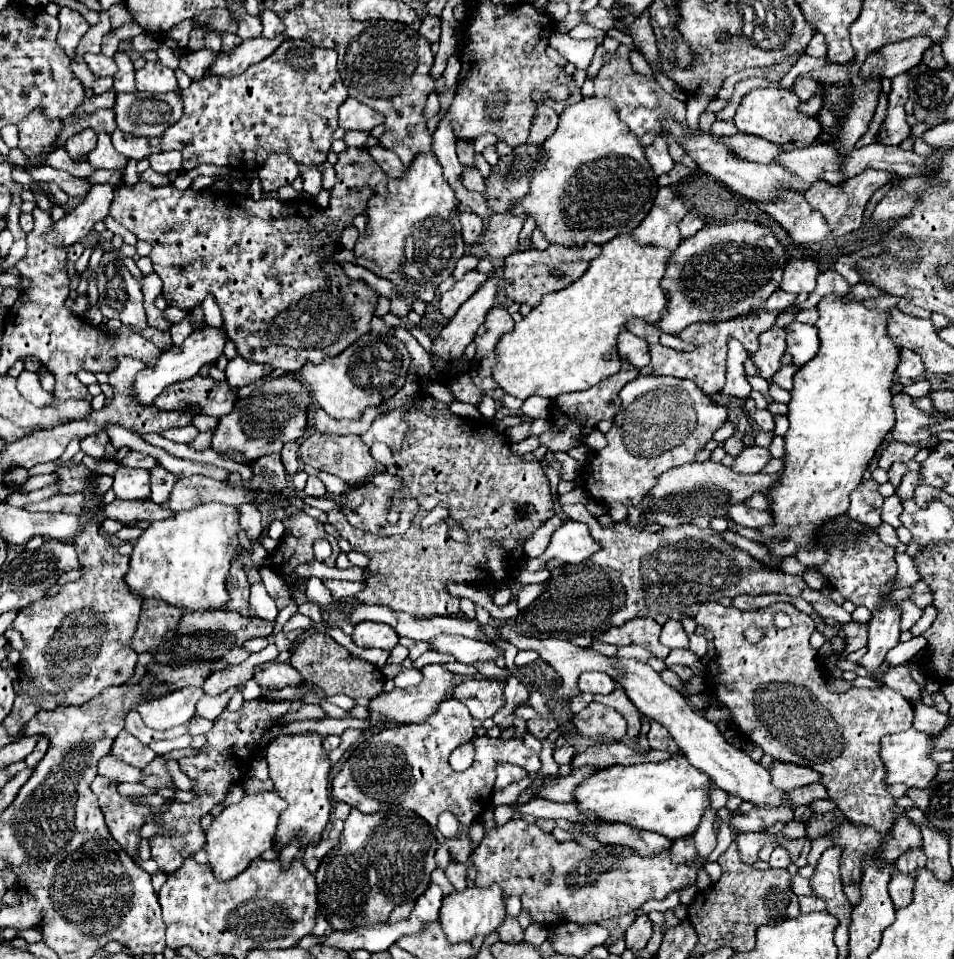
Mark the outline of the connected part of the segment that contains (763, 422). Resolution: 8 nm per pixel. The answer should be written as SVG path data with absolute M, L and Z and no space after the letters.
M752 398L746 400L746 408L748 408L750 416L752 416L754 422L760 426L762 432L772 432L772 430L774 430L774 416L772 416L768 410L760 410L760 408L756 408Z

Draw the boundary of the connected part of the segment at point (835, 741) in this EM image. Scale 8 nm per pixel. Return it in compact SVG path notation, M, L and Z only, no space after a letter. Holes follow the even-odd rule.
M712 600L700 606L696 624L714 634L714 644L720 656L718 674L708 676L710 690L718 702L732 712L734 724L748 736L748 740L758 744L776 760L816 770L822 776L824 788L830 790L830 798L838 804L850 822L858 826L872 826L878 832L888 832L896 814L890 812L894 798L886 792L886 768L878 758L878 742L886 734L912 728L912 704L888 686L874 690L852 688L844 694L832 694L826 686L826 670L820 664L816 650L808 642L810 634L816 630L816 624L808 614L800 612L792 604L772 604L756 610L740 610L736 606L722 606L720 602ZM778 610L790 610L792 624L784 630L774 626L774 614ZM750 626L768 630L760 644L750 644L742 636L742 632Z

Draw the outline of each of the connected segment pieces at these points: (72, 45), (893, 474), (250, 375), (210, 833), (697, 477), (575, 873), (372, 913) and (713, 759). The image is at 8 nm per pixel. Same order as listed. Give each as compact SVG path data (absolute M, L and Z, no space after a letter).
M60 8L58 20L60 20L58 44L68 54L68 58L72 60L76 54L76 46L78 46L80 38L86 34L86 30L90 28L90 24L84 20L84 16L80 12L70 10L70 8Z
M910 460L910 462L896 462L896 464L888 470L888 482L890 482L894 488L898 488L902 476L904 476L906 472L910 472L910 470L920 470L920 464L918 464L916 460Z
M236 356L234 360L228 362L228 368L226 368L226 378L228 378L228 384L234 386L234 388L242 388L242 386L248 386L264 376L268 376L274 368L268 366L268 364L256 364L256 362L250 362L250 360L244 360L242 356Z
M262 792L254 796L244 796L238 804L226 806L214 820L210 822L206 830L206 854L208 854L208 866L214 872L214 878L218 882L228 882L236 878L236 874L244 872L254 858L258 858L264 850L272 848L274 834L278 826L278 816L286 808L286 802L272 792Z
M690 462L680 468L666 470L658 476L654 488L644 494L648 500L646 508L640 506L640 518L646 524L660 524L660 526L680 526L680 524L694 524L698 528L708 528L714 516L728 516L728 508L734 502L742 502L750 498L754 492L766 494L774 484L774 474L734 474L730 468L718 462Z
M492 806L482 814L482 820L486 836L472 854L472 864L478 868L476 886L498 884L506 898L520 898L522 910L530 914L532 922L546 928L568 922L576 926L598 924L638 910L650 898L664 900L672 890L696 884L696 870L670 862L670 852L658 858L640 858L624 846L604 846L590 852L574 840L558 842L552 834L524 820L510 820L494 828Z
M352 808L350 816L344 820L344 830L338 844L330 850L330 854L326 854L322 866L316 872L318 904L322 916L336 930L362 926L368 922L386 922L398 904L416 900L430 886L430 874L436 868L436 850L438 842L432 834L432 828L418 814L406 808L390 808L376 814L364 814Z
M618 658L618 664L622 664L626 668L622 688L628 694L628 698L632 700L632 704L644 716L648 716L668 728L668 732L678 742L678 746L684 750L684 754L692 766L696 766L700 772L708 774L716 782L716 786L720 786L722 790L726 790L732 796L740 796L742 800L752 800L756 806L760 806L760 804L766 804L768 808L784 806L786 792L772 786L768 770L762 768L760 764L756 764L744 750L728 744L724 740L724 736L718 732L716 724L698 716L686 704L686 698L680 692L676 692L674 688L670 688L668 684L662 682L662 678L656 670L652 670L648 664L638 662L638 660Z

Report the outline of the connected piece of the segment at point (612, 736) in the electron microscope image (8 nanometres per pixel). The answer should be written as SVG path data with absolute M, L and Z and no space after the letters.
M598 702L575 714L572 722L578 733L594 742L622 742L626 738L626 720L622 714Z

